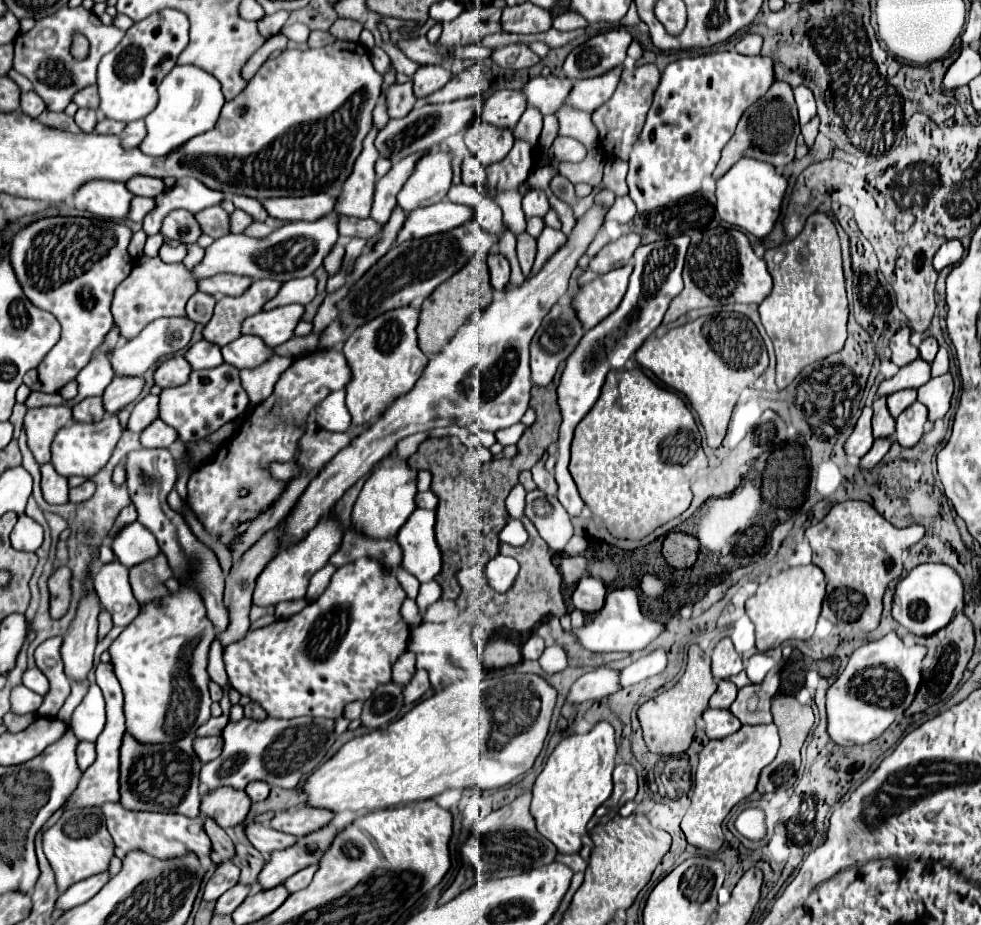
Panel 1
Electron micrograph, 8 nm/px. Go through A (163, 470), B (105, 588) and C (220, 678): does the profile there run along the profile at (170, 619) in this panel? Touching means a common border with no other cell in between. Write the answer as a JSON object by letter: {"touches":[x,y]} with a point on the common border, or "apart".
{"A":{"touches":[203,601]},"B":{"touches":[134,617]},"C":{"touches":[208,658]}}

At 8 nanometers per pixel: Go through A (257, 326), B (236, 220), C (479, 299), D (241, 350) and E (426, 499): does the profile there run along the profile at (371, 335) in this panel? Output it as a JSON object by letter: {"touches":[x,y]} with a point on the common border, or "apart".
{"A":"apart","B":"apart","C":{"touches":[416,331]},"D":"apart","E":"apart"}

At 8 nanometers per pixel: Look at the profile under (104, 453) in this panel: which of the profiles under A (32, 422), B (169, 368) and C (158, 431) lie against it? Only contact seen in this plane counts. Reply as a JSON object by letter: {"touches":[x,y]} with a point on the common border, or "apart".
{"A":{"touches":[54,437]},"B":"apart","C":"apart"}

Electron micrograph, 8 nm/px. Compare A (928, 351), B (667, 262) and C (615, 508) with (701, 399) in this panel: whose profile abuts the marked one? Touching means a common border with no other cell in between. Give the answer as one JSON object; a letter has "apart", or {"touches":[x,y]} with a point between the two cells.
{"A":"apart","B":{"touches":[642,343]},"C":{"touches":[676,392]}}

